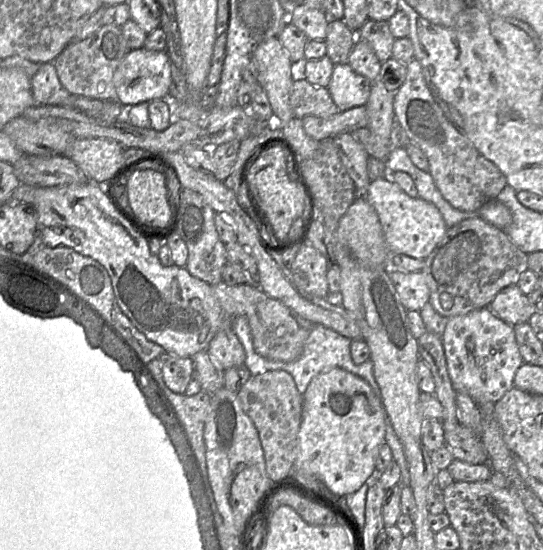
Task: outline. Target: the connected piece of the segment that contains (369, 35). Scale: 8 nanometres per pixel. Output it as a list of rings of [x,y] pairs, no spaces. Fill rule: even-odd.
[[[368,19],[356,32],[357,39],[363,40],[373,49],[380,62],[392,58],[395,38],[391,34],[388,21]]]

